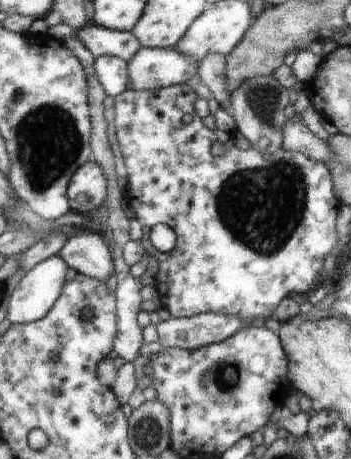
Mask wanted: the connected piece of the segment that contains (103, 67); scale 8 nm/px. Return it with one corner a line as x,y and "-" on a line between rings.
101,55
95,58
95,74
105,90
106,96
115,98
129,89
128,63
122,58

